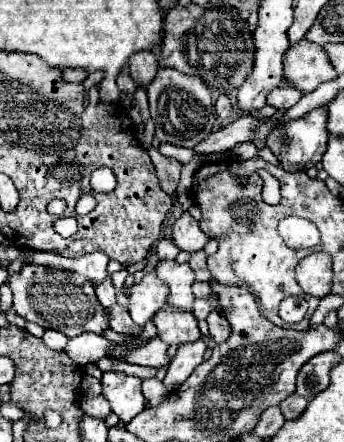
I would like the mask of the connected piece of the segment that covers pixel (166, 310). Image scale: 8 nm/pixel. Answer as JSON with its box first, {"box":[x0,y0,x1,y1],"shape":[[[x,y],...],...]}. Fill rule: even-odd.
{"box":[153,304,201,344],"shape":[[[165,304],[153,318],[159,338],[167,344],[185,344],[195,342],[201,338],[197,318],[191,310],[175,310],[169,304]]]}

